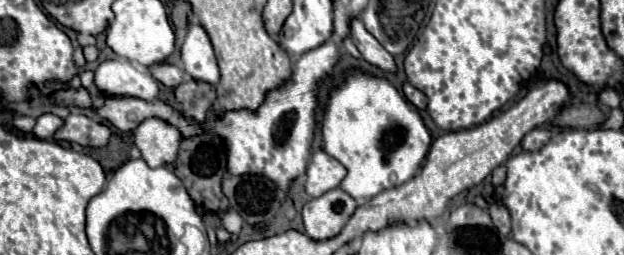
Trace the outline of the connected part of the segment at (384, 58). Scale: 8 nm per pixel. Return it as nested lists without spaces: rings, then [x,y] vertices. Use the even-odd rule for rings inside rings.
[[[353,19],[351,23],[351,37],[353,37],[353,43],[357,45],[359,53],[363,55],[363,59],[375,67],[379,67],[381,71],[387,71],[387,73],[395,73],[395,61],[393,61],[393,55],[387,53],[381,43],[371,35],[367,33],[367,29],[363,27],[363,23],[359,19]]]

